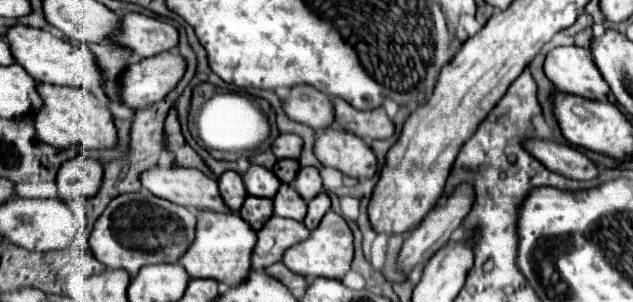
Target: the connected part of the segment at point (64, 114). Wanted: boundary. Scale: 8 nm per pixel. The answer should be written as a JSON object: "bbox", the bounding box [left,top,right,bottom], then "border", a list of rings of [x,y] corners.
{"bbox":[36,84,118,150],"border":[[[38,84],[38,92],[44,100],[44,108],[36,112],[36,134],[50,146],[68,148],[80,146],[84,150],[112,150],[118,144],[118,130],[114,126],[114,116],[108,106],[96,98],[92,92],[82,88],[66,86],[46,86]]]}

